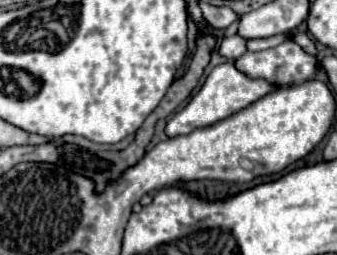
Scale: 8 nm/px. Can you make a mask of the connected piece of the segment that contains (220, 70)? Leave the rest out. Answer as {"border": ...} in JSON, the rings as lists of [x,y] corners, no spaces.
{"border":[[[232,60],[224,62],[224,64],[218,64],[206,78],[204,86],[200,88],[200,92],[190,100],[190,104],[180,110],[166,126],[166,134],[168,136],[180,136],[180,134],[190,134],[192,130],[196,128],[202,128],[202,126],[210,126],[218,120],[224,120],[228,118],[230,114],[250,106],[252,102],[260,100],[262,96],[274,92],[278,86],[272,86],[272,82],[264,82],[264,78],[248,78],[244,72],[236,70],[236,64]]]}

